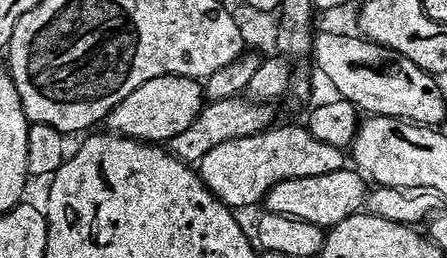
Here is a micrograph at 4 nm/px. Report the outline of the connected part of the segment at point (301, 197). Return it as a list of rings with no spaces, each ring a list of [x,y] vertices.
[[[330,169],[324,174],[310,174],[286,178],[283,182],[270,185],[269,193],[264,195],[264,209],[272,214],[287,214],[291,218],[307,220],[322,228],[332,228],[349,215],[362,209],[361,198],[357,195],[357,174],[353,170]]]

